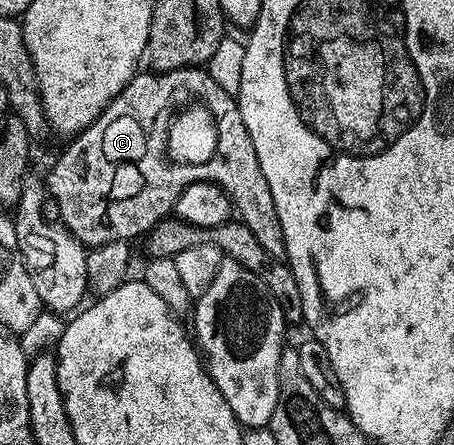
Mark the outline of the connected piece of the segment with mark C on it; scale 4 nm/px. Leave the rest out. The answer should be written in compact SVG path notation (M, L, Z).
M202 66L177 68L171 72L145 71L133 76L118 97L67 143L71 144L51 166L50 177L45 177L44 183L58 204L66 231L87 249L117 240L134 242L137 236L138 239L145 237L150 229L174 212L174 203L184 189L208 180L211 184L219 184L228 193L237 219L256 234L260 246L264 246L268 254L285 257L280 214L276 214L268 178L264 178L264 170L260 170L260 158L256 158L256 146L252 146L237 99L225 93Z

